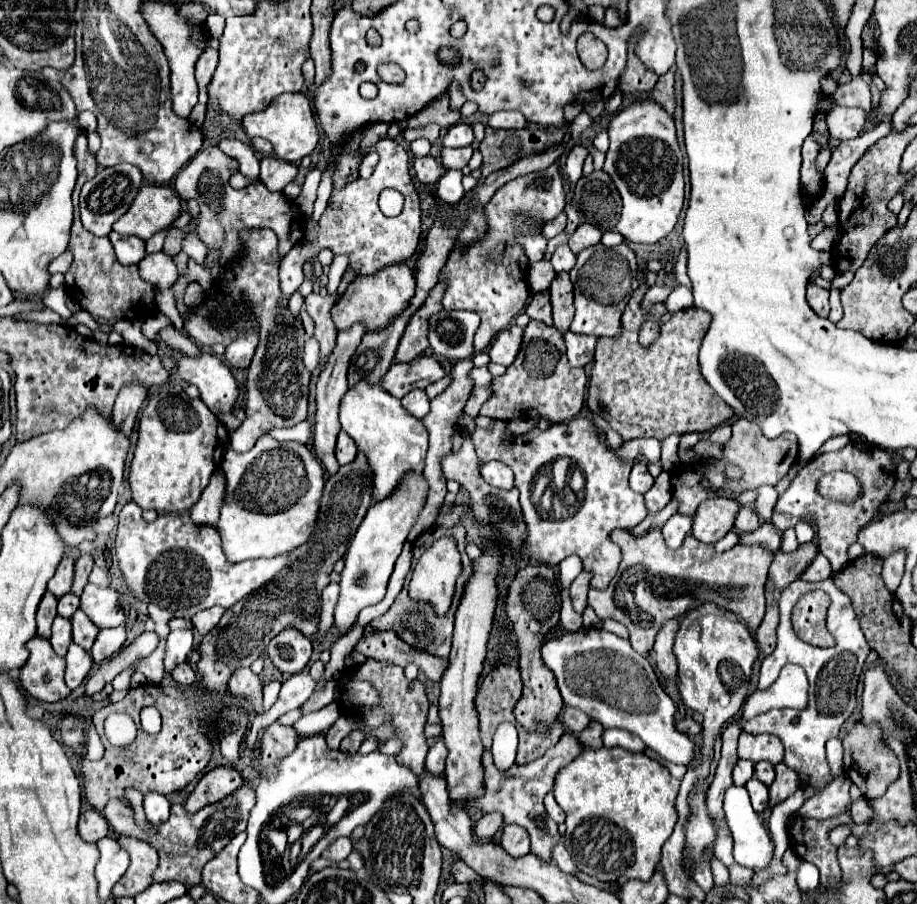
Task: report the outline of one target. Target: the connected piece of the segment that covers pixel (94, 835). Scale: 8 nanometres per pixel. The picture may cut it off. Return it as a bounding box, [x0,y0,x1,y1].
[78,810,108,842]

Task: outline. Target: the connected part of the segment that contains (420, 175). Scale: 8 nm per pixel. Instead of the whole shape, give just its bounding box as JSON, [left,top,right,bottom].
[414,156,444,184]

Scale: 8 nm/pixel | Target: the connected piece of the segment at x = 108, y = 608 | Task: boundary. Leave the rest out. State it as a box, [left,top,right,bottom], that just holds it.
[80,584,124,630]

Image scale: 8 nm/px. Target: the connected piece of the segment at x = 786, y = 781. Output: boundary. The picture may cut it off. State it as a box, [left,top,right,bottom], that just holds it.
[770,762,800,806]

